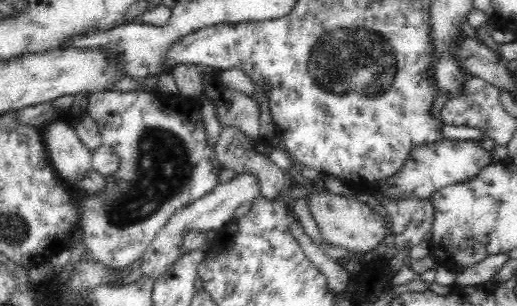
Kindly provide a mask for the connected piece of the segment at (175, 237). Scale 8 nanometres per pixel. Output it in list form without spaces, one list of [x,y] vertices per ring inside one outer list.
[[[243,173],[242,175],[237,175],[230,182],[220,183],[210,194],[188,204],[186,208],[181,208],[181,210],[173,214],[172,218],[168,220],[161,230],[157,231],[155,238],[148,244],[145,252],[141,255],[140,276],[153,278],[153,281],[157,281],[158,278],[165,274],[165,270],[169,266],[173,266],[183,254],[181,242],[183,242],[185,232],[199,230],[206,234],[210,230],[215,232],[222,230],[231,220],[234,220],[235,210],[241,204],[253,201],[261,196],[261,187],[257,177],[254,177],[251,173]]]

